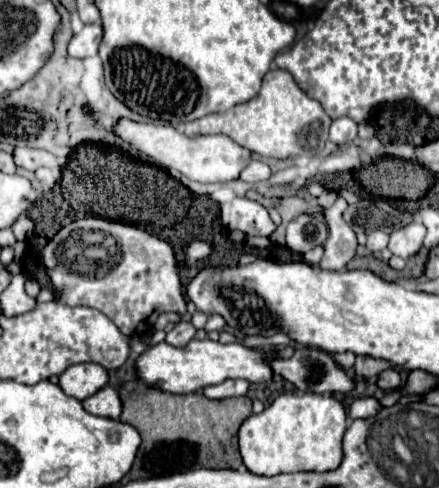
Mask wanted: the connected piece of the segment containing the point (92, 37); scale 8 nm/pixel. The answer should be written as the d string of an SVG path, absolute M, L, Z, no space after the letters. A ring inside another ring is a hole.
M92 22L86 24L74 38L70 40L68 54L74 58L86 58L86 56L96 56L98 54L98 42L102 38L102 24Z

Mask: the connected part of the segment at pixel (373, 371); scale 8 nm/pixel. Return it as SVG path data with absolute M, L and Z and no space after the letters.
M356 356L356 364L354 364L358 378L372 378L388 368L390 368L388 360L378 360L378 358L370 358L370 356Z

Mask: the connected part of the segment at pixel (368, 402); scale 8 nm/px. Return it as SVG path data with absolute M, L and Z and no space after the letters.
M358 398L352 402L350 406L350 418L368 418L368 416L376 416L376 412L380 412L380 402L376 398Z

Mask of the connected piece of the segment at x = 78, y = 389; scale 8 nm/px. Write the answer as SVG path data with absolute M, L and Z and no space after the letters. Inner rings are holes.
M74 364L60 376L60 388L64 394L84 400L104 388L108 382L108 372L100 364Z

